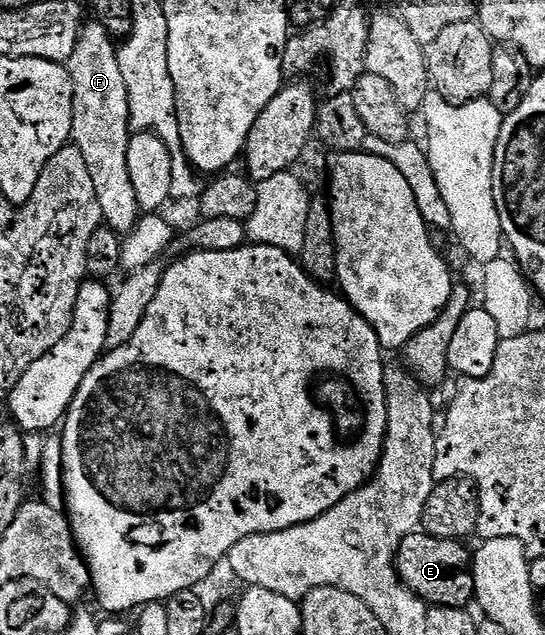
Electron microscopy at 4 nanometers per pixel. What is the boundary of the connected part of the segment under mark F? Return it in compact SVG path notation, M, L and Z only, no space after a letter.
M85 23L78 46L74 46L74 54L66 61L70 82L74 82L71 143L86 158L86 170L90 170L90 182L94 182L103 223L117 234L127 234L140 220L142 211L127 166L130 106L122 78L122 56L112 44L115 44L113 37L103 26Z

